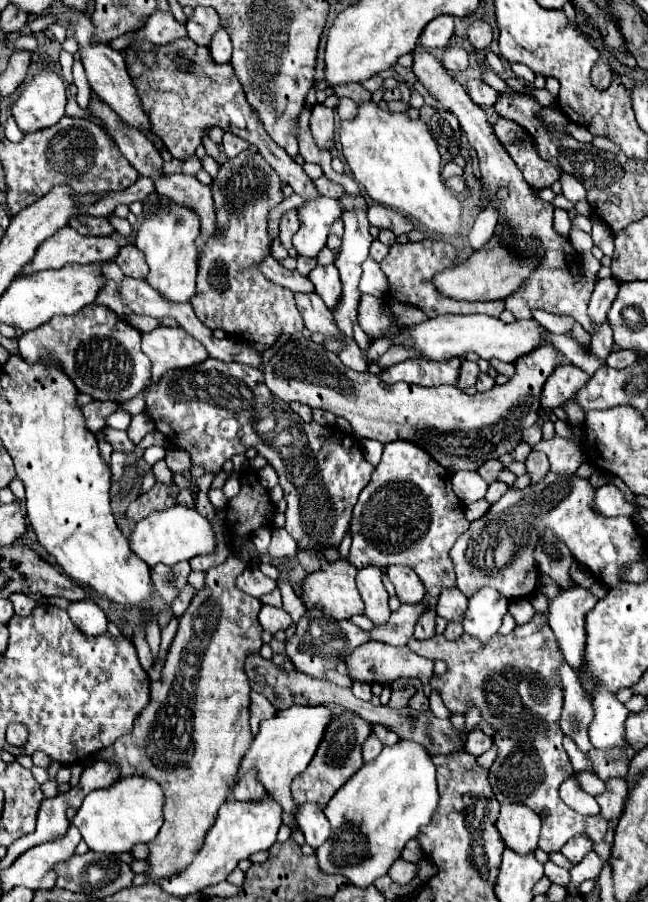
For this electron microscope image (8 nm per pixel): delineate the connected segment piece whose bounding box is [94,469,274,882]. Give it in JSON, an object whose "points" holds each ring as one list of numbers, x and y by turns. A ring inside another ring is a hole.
{"points":[[247,469,240,474,240,491,228,502,226,508,228,526,236,536,234,552,224,564,210,568,206,572,206,586,194,596,188,610,180,616,180,628,168,650,160,680,150,684,150,704,140,712,138,720,134,720,134,728,130,734,118,738,110,748,94,752,96,760,116,762,120,766,120,776,150,776,164,790,166,796,164,826,160,828,158,836,150,844,146,844,150,850,146,858,148,882,162,880,162,876,174,876,174,872,182,872,182,868,186,868,186,864,194,860,194,852,202,848,202,840,206,832,212,828,220,804,224,804,230,798,232,794,230,784,234,782,240,762,254,740,248,726,250,682,244,672,244,660,248,654,260,652,262,646,260,640,262,626,256,618,258,610,262,608,262,602,238,590,234,582,238,578,238,572,246,570,246,550,242,548,242,542,256,528,270,526,274,510,268,490,257,481,259,479,256,474,250,473,256,472]]}

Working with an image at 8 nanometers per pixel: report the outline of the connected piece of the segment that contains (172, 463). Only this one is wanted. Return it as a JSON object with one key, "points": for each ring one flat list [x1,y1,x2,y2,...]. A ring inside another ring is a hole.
{"points":[[168,448,164,460,166,460,166,464,168,464,168,468,172,472,184,472,184,470,188,470,192,466,188,452,180,450,180,448]]}

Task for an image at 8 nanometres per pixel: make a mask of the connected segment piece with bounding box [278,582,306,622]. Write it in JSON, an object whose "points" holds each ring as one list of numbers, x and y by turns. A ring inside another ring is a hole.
{"points":[[288,582,278,584,278,588,280,588,280,592,282,592,282,602,284,602,282,608,292,616,294,622,298,622,298,620,306,614,306,606,304,606,304,602,300,600,300,596,294,594,294,590,292,590,292,586,290,586]]}

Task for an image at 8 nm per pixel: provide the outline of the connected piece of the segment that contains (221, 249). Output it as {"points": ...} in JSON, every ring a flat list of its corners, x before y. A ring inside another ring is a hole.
{"points":[[246,150,220,164,210,188,216,208,216,230,220,234,218,238,208,238,200,252,196,294,190,300,194,314,206,328,222,328,230,338,244,342,272,346,284,334,298,336,304,322,294,304,294,292,266,280,258,270,258,264,270,254,268,212,284,200,278,174,258,152]]}

